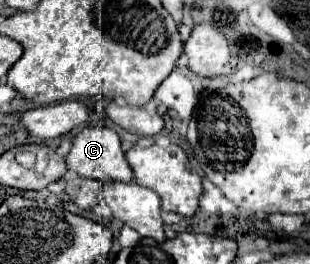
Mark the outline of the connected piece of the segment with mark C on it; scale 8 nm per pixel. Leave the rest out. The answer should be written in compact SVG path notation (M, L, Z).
M87 126L87 128L83 128L73 138L73 146L67 154L67 168L77 172L81 178L83 176L95 176L95 180L99 180L99 182L107 182L107 180L131 182L133 180L133 170L127 164L125 152L121 148L121 138L109 126Z

